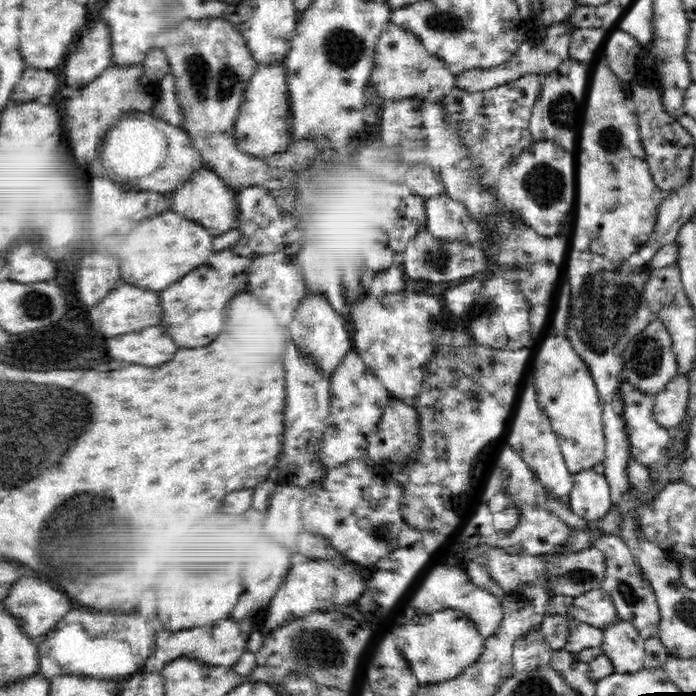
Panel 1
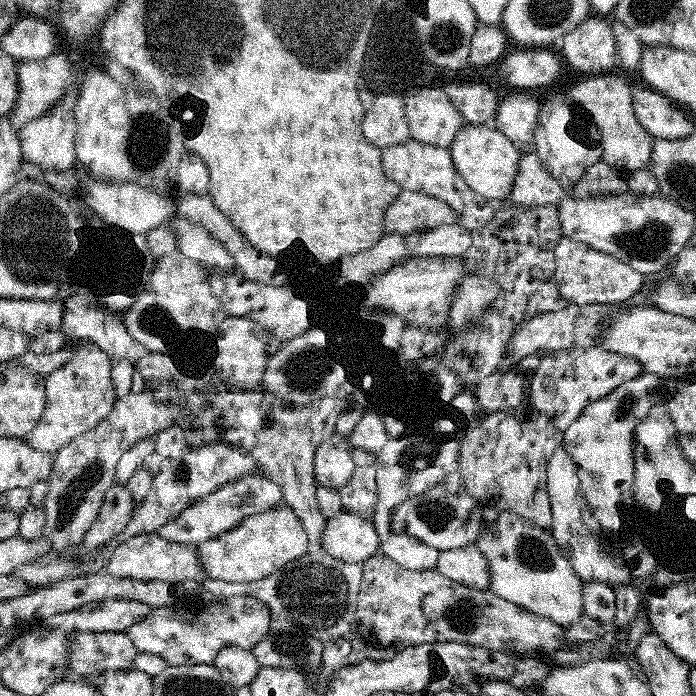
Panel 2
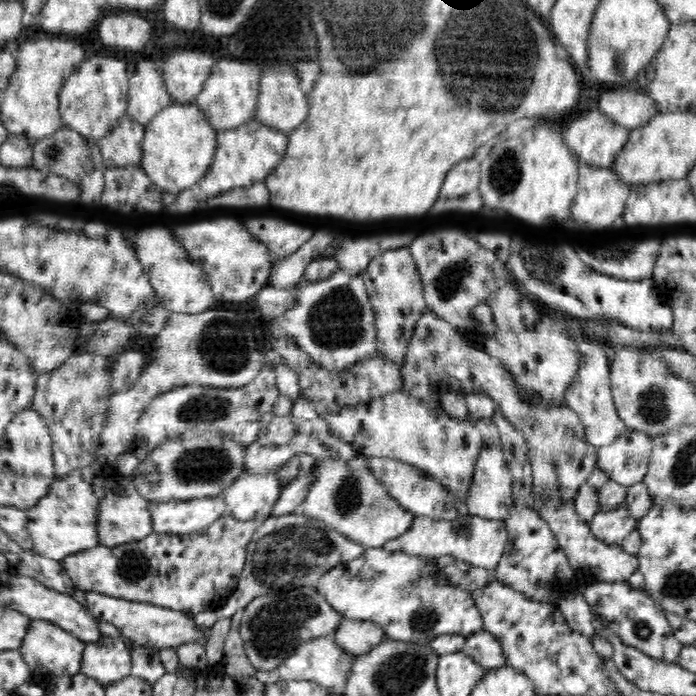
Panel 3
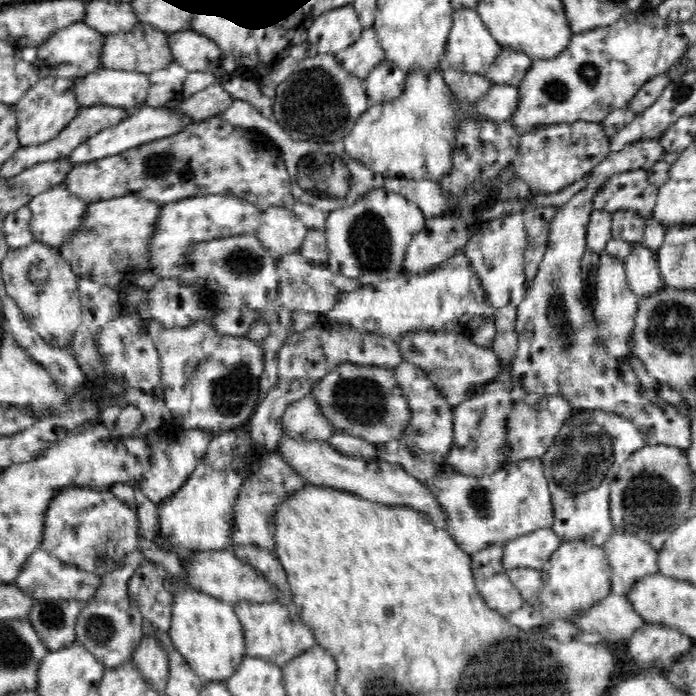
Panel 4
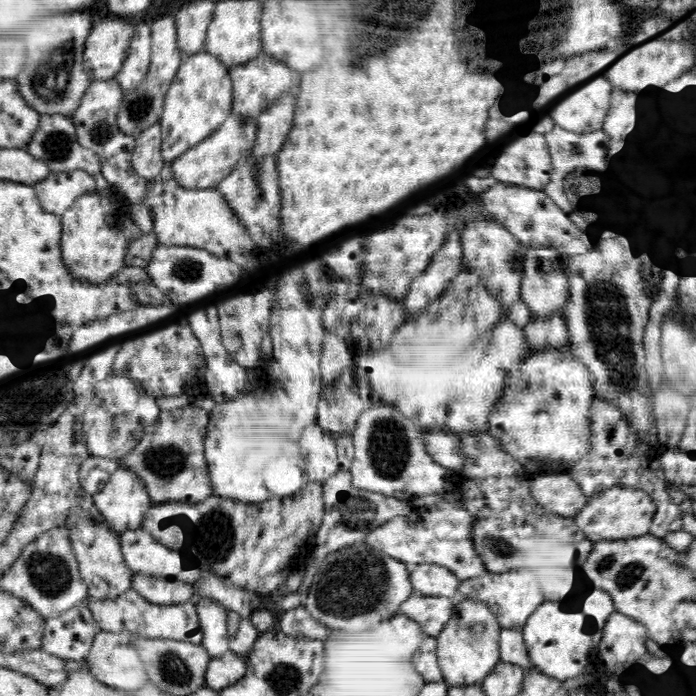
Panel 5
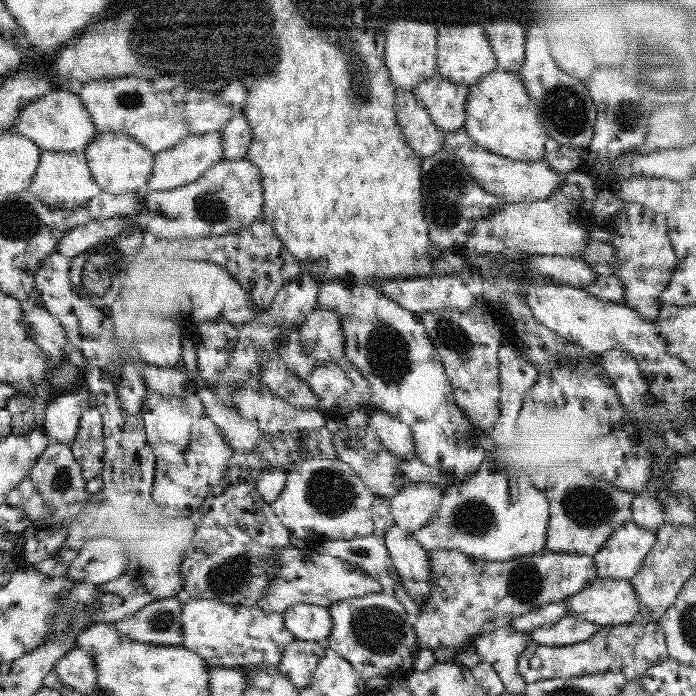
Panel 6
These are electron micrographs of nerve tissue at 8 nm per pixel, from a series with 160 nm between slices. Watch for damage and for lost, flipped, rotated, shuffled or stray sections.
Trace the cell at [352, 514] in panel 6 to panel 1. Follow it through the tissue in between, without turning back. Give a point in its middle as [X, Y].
[565, 388]

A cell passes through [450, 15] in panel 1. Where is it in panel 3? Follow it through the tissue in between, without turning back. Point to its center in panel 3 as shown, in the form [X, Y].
[3, 384]

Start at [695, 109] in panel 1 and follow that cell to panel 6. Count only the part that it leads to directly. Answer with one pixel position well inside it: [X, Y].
[631, 650]

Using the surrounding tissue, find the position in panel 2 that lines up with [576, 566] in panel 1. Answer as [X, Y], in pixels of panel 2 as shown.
[72, 532]

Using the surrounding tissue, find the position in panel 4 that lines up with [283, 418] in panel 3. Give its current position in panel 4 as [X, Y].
[300, 304]

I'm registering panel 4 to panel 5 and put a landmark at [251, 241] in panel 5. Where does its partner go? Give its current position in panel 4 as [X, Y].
[219, 487]

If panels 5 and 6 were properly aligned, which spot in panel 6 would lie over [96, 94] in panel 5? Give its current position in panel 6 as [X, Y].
[608, 91]

